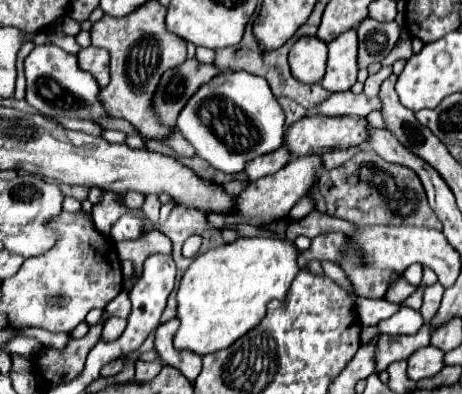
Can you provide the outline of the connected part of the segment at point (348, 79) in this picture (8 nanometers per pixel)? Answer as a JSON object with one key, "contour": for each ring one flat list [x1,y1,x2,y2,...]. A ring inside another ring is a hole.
{"contour":[[349,30,329,42,329,60,321,86,327,92,345,92,357,80,357,32]]}

